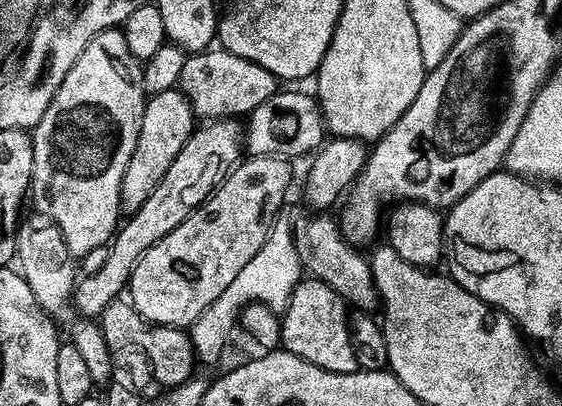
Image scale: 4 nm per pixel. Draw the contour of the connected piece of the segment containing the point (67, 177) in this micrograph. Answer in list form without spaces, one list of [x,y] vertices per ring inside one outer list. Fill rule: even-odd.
[[[121,29],[100,32],[88,48],[80,52],[80,60],[72,64],[56,96],[52,96],[48,112],[44,112],[37,126],[33,127],[32,198],[34,194],[35,204],[58,227],[68,244],[68,252],[76,260],[92,252],[92,248],[107,245],[120,225],[120,180],[124,180],[124,168],[128,168],[128,160],[132,160],[132,148],[136,148],[136,136],[140,136],[140,120],[148,97],[142,87],[143,69],[143,63],[128,49],[128,40],[124,40]]]

